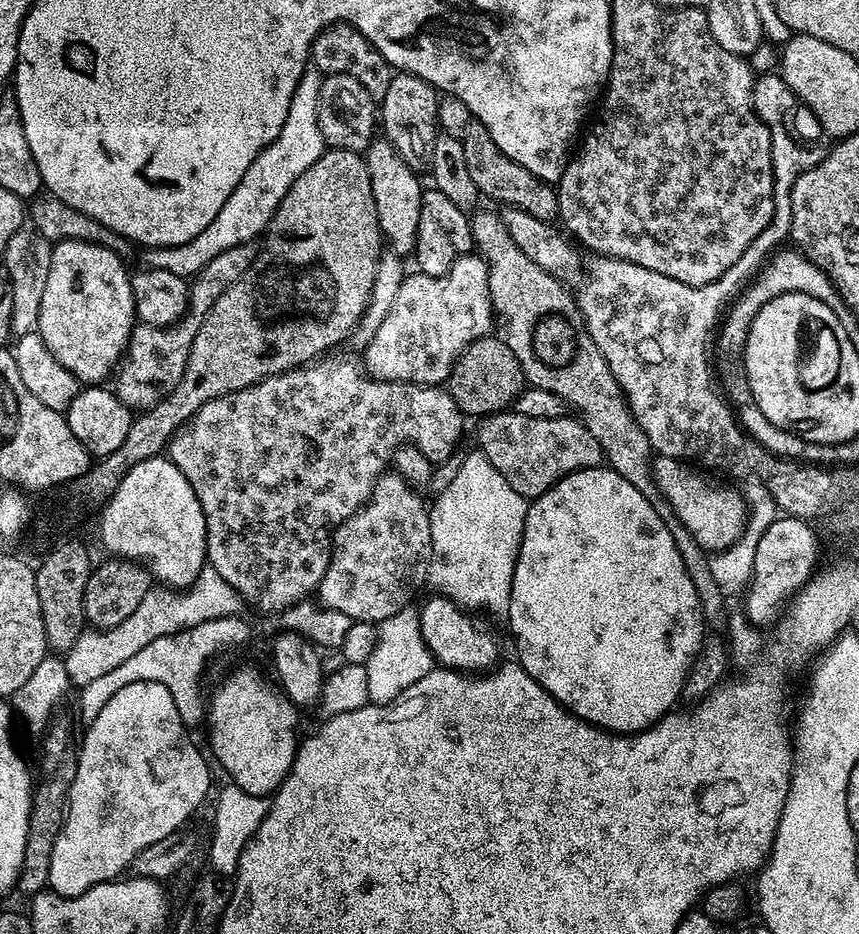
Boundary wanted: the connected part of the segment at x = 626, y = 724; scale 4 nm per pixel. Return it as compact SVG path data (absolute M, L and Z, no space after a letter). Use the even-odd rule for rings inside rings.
M545 492L528 504L528 517L524 520L516 569L512 575L512 596L508 600L507 616L512 636L516 639L516 652L520 655L518 663L526 670L526 674L530 674L534 682L541 684L572 715L597 728L617 734L643 732L677 707L676 699L688 680L688 671L701 655L700 639L704 636L704 628L706 629L699 596L668 528L665 532L620 532L620 498L548 496Z

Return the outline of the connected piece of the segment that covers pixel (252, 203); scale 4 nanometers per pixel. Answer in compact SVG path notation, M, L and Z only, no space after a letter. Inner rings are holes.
M292 132L292 136L283 136L280 133L275 142L261 151L255 162L247 168L246 174L231 192L230 198L202 233L188 243L145 251L145 265L166 269L175 276L190 278L200 273L218 254L236 245L253 241L256 238L254 236L259 233L261 235L267 229L269 221L293 182L323 156L325 151L322 132L312 132L312 136L308 136L308 132L300 132L300 136L296 136L296 132ZM296 140L300 140L300 144L296 144ZM308 140L316 140L316 144L308 144Z

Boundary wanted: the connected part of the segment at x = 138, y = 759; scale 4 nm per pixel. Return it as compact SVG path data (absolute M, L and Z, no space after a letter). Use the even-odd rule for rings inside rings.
M134 682L130 686L122 686L106 706L87 725L88 733L84 736L84 742L78 748L79 760L77 762L77 774L74 775L73 784L69 788L66 799L66 815L64 817L63 829L55 838L60 842L60 852L52 852L52 861L49 866L49 876L56 876L56 885L51 887L51 891L61 896L80 896L95 884L107 884L119 877L123 868L127 869L136 855L142 850L146 850L154 842L162 842L172 832L181 831L185 827L184 823L196 812L196 807L208 796L208 764L204 761L204 756L192 745L189 733L186 731L182 718L178 714L178 706L174 706L174 698L166 686L158 682Z

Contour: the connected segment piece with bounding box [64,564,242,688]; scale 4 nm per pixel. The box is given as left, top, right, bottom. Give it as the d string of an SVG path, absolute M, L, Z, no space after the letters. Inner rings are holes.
M209 564L205 565L188 589L179 592L160 591L164 592L148 591L142 598L142 603L118 626L102 631L86 630L80 634L74 646L64 656L69 683L73 687L81 688L97 678L102 678L104 674L114 670L114 667L126 662L131 655L138 654L156 638L172 636L174 633L183 632L185 628L193 628L214 618L237 615L242 607L237 592Z

